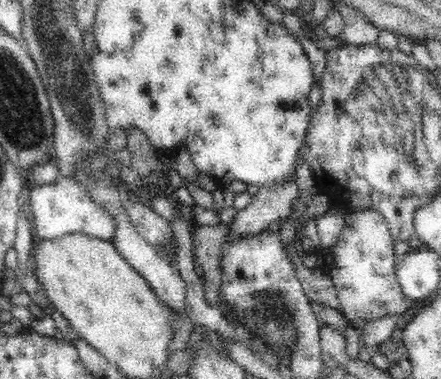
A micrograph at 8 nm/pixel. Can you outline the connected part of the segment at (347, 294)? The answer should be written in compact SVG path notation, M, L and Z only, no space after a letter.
M377 209L355 210L351 214L343 214L344 223L342 230L339 232L338 240L326 248L333 255L332 268L326 271L334 284L336 300L336 310L343 319L348 323L352 319L369 319L377 320L382 316L392 314L400 315L405 309L402 301L402 289L397 280L396 259L394 259L394 239L390 232L389 222L383 214Z

